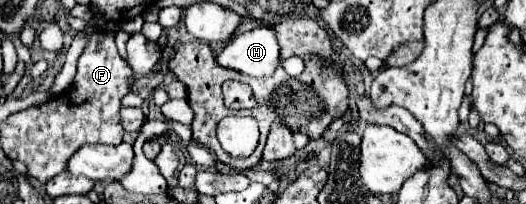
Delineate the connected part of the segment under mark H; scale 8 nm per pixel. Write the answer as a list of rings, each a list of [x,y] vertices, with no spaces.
[[[255,28],[233,36],[215,54],[215,62],[247,76],[271,76],[281,64],[273,28]]]

